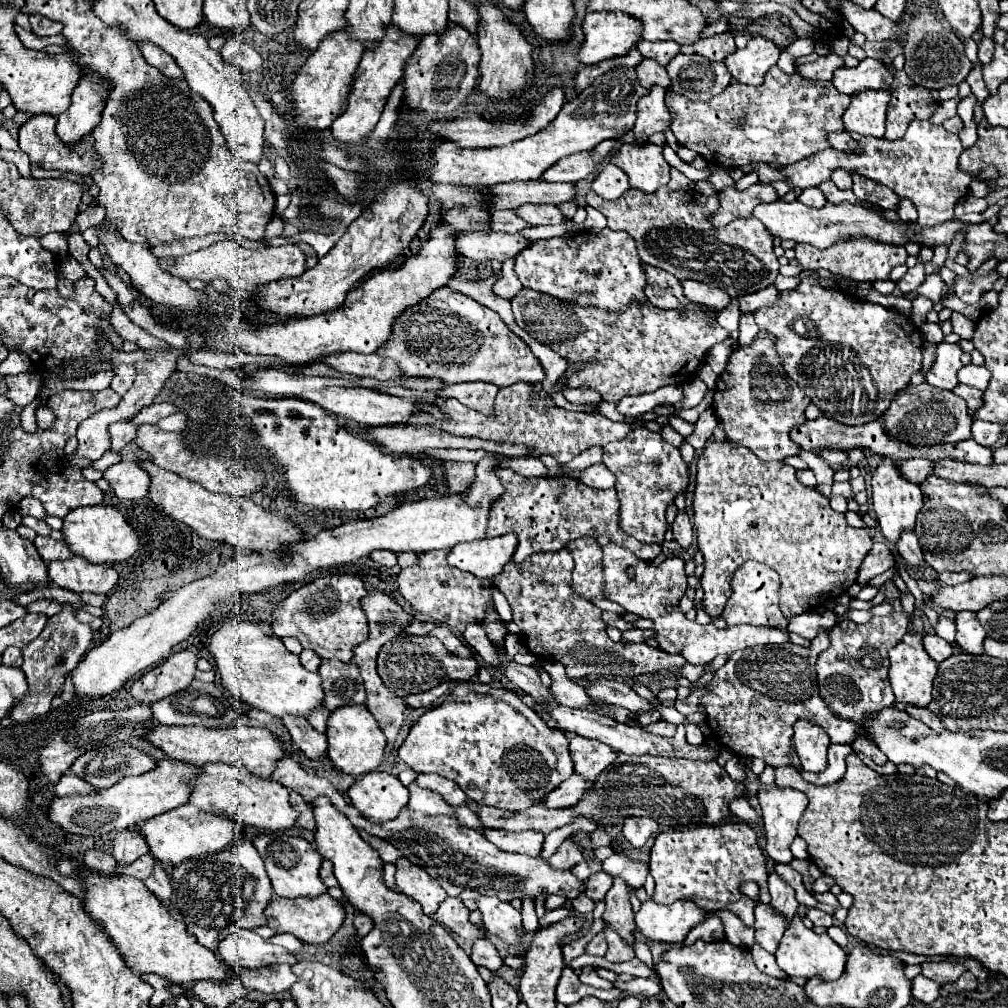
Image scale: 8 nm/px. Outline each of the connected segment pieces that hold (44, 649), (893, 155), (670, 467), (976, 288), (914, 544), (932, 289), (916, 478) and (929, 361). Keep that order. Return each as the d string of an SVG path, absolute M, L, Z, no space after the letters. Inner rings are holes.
M62 604L62 612L56 614L56 616L50 616L48 622L46 622L46 628L42 630L42 634L38 638L34 638L22 650L22 654L24 654L22 672L26 674L28 690L22 696L22 700L18 700L18 706L14 706L10 710L10 718L14 722L24 724L24 722L32 722L38 716L46 714L50 710L52 698L62 688L66 676L74 670L74 666L78 666L82 656L88 652L92 642L92 628L76 620L74 612L76 610L72 606Z
M914 120L908 126L908 132L904 138L890 142L886 138L872 138L872 136L860 136L854 134L858 142L862 142L864 152L862 154L838 154L834 148L818 152L814 158L804 158L802 162L796 162L794 166L786 166L782 174L788 176L788 180L794 184L794 188L816 188L818 184L830 180L830 174L836 168L844 168L850 174L860 174L870 180L876 180L884 186L888 186L892 192L896 192L900 198L908 198L916 210L918 210L918 224L920 226L936 226L954 216L954 206L960 198L966 196L966 190L972 180L994 180L998 178L998 170L994 166L982 170L978 176L966 174L964 170L958 170L958 158L964 150L958 136L948 134L942 126L936 126L932 122Z
M632 428L626 438L604 446L604 464L616 474L620 498L620 526L626 534L646 544L660 544L666 534L664 510L688 486L688 466L680 450L648 428Z
M996 268L990 270L986 276L956 276L954 280L954 294L966 302L966 304L976 304L980 300L980 296L988 290L992 290L994 282L998 280L998 272Z
M902 530L898 542L894 544L894 550L912 566L924 566L922 562L922 548L918 544L918 538L914 530Z
M930 274L930 276L926 276L926 280L924 280L924 284L920 286L920 290L916 292L908 292L908 294L904 294L904 298L908 298L908 300L914 300L914 298L918 298L918 296L930 296L932 300L940 300L940 290L944 288L944 280L940 278L940 274Z
M924 458L898 460L898 470L902 470L902 476L910 478L910 482L916 482L916 484L922 484L928 476L932 476L934 466L936 466L934 460L924 460Z
M924 342L922 347L922 355L923 355L923 361L922 361L922 369L924 372L928 372L931 368L932 364L934 363L936 359L936 349L937 345L932 344L929 342Z

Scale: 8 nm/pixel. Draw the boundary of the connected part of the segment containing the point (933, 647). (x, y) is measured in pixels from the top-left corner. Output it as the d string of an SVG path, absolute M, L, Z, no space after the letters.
M926 634L922 638L922 644L924 644L924 650L930 654L930 658L936 660L938 664L954 654L952 646L946 640L942 640L940 636L936 636L936 634Z

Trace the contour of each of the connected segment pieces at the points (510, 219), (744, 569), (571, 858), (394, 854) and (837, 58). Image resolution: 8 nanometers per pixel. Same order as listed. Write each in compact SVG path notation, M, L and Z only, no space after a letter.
M494 210L490 226L492 226L492 230L514 234L514 232L528 228L530 224L526 224L526 220L522 220L514 210Z
M748 560L732 574L730 586L732 586L732 596L722 612L722 618L728 622L728 626L752 624L752 626L768 626L768 628L786 630L788 620L782 618L782 612L778 608L778 588L780 588L778 572L774 572L770 566L762 562Z
M568 838L560 844L560 848L552 854L550 864L558 866L558 870L568 870L576 864L580 864L584 860L582 856L582 848L574 842L574 838Z
M358 830L358 832L362 836L362 840L368 842L380 854L380 858L382 858L384 864L394 864L398 858L402 858L402 852L398 852L398 848L394 848L390 842L380 840L380 838L374 838L374 836L370 836L368 832L362 832L362 830Z
M830 50L826 56L818 58L816 62L796 66L796 72L800 72L804 78L810 78L810 80L832 80L834 72L842 66L844 66L844 58Z

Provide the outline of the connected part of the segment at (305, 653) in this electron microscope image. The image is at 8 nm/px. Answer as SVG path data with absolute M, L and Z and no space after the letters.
M302 650L300 662L302 662L302 666L304 666L306 670L310 670L310 672L316 672L318 666L320 666L320 658L318 658L318 654L314 654L312 650Z

